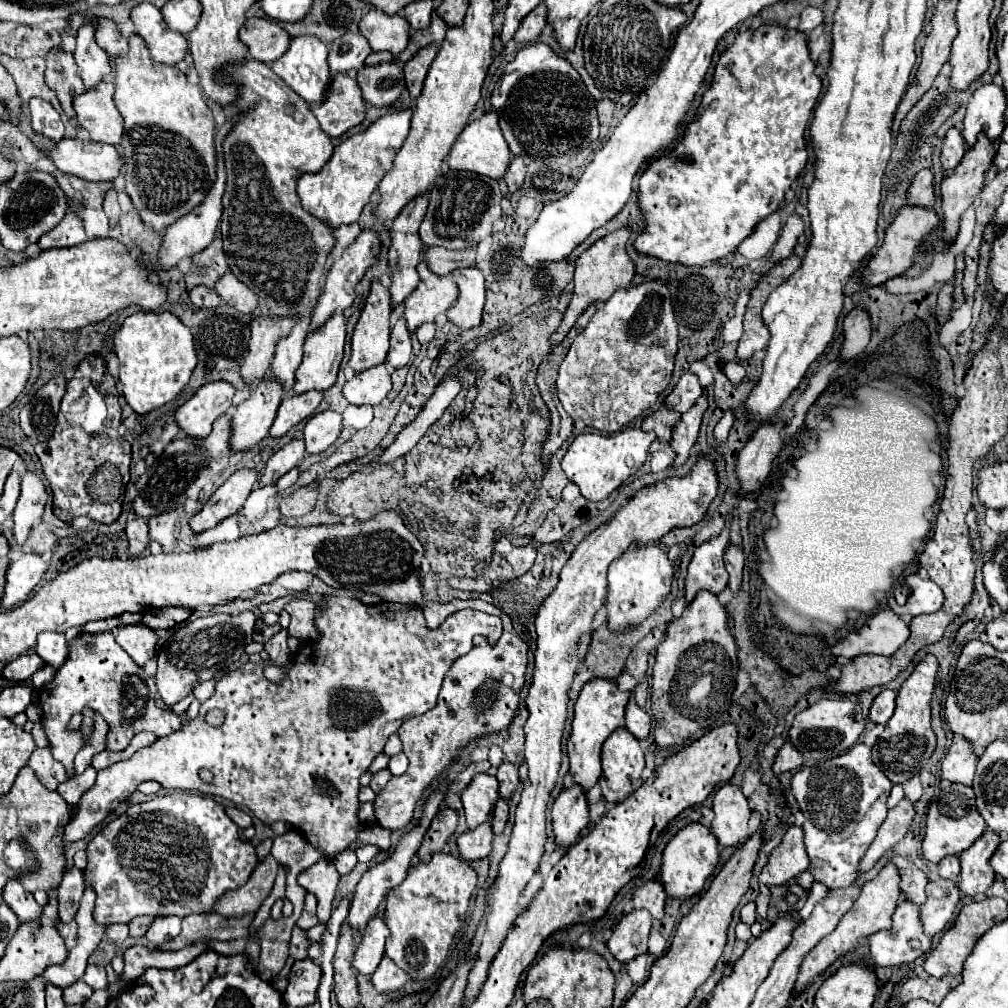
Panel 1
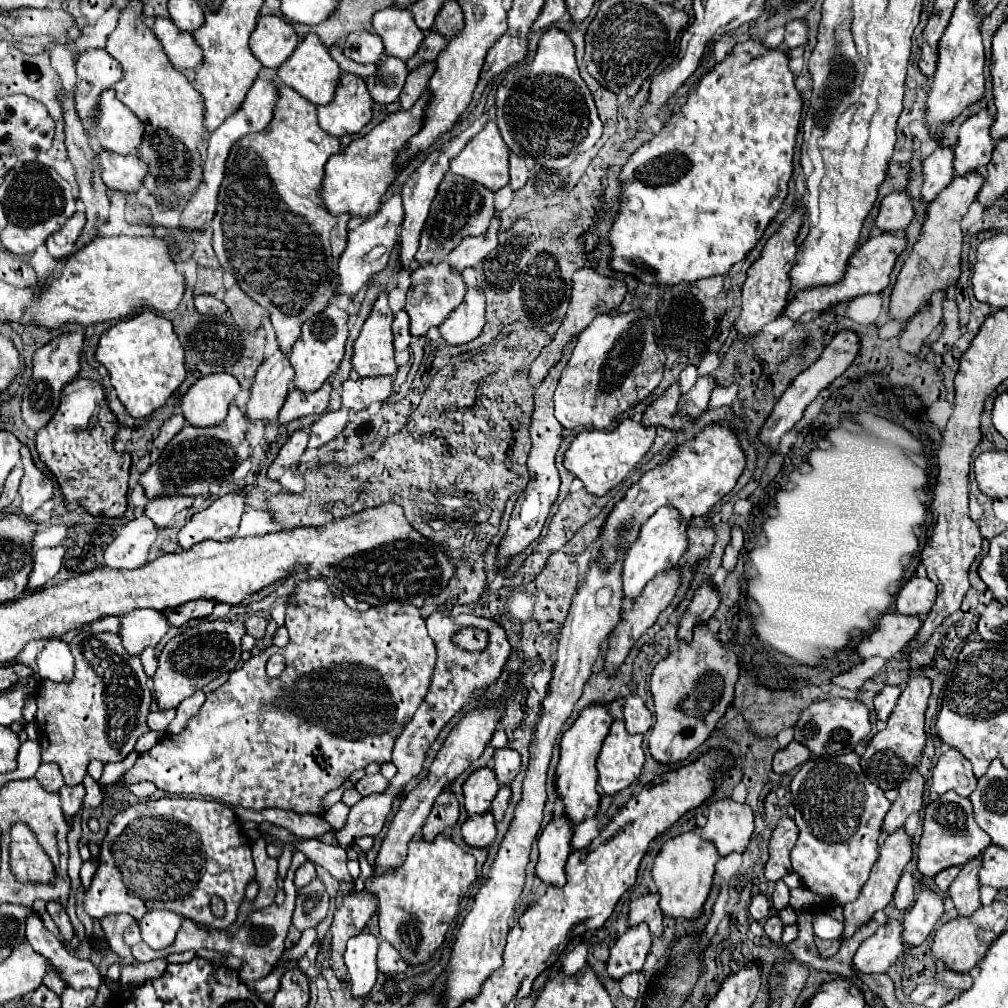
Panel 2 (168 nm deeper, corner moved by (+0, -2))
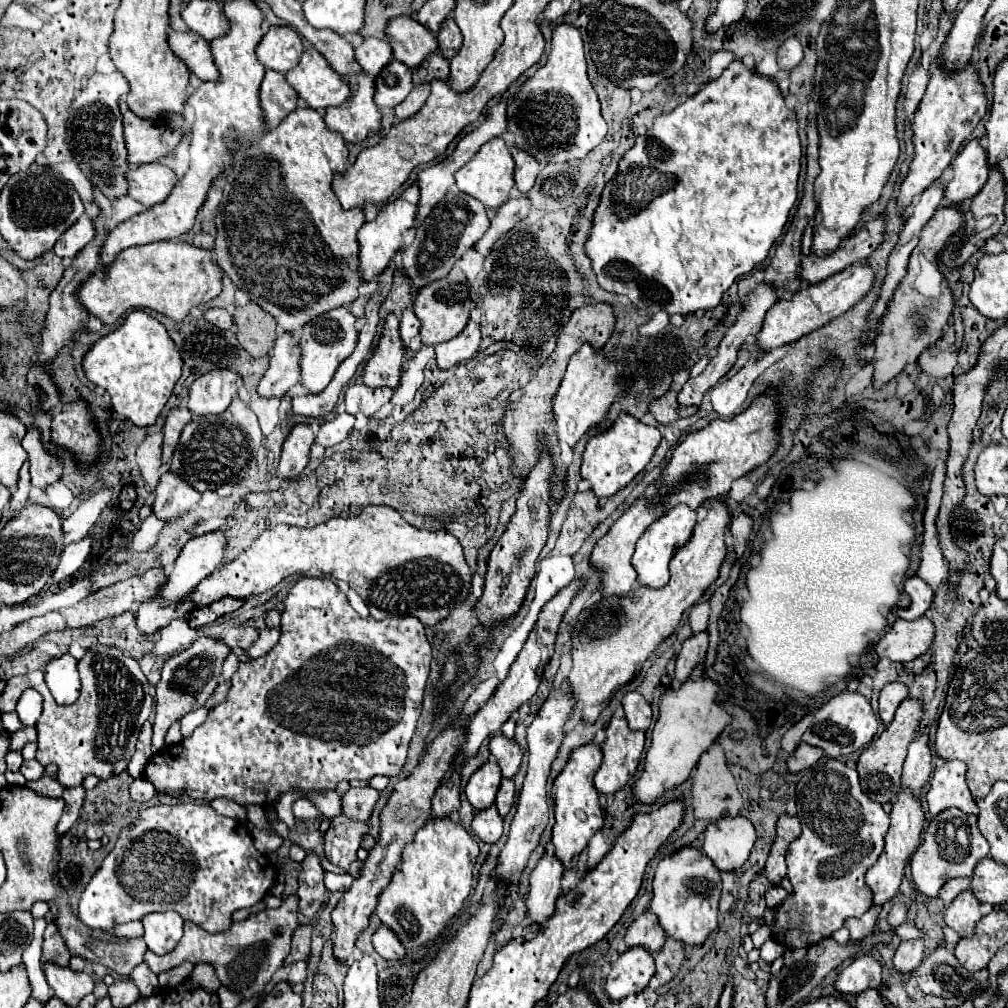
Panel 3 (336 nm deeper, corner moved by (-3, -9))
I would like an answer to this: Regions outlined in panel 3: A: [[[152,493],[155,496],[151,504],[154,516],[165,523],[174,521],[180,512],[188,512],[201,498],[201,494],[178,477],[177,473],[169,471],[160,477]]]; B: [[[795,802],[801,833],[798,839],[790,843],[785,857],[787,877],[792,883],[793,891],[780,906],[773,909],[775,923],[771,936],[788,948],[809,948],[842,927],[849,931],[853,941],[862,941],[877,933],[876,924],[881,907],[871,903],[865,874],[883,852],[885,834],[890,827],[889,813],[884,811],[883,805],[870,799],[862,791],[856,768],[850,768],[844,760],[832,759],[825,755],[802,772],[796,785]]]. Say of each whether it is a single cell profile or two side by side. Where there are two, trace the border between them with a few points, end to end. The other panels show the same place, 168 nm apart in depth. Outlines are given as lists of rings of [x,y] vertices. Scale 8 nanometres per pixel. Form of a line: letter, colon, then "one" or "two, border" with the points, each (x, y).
A: one
B: two, border (872, 906), (860, 916), (849, 917), (843, 926)

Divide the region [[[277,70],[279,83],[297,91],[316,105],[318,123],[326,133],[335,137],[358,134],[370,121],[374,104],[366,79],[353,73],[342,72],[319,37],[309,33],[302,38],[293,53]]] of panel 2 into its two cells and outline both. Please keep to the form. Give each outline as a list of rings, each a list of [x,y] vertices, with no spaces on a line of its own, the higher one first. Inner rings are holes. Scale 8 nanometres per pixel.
[[[313,33],[302,38],[287,61],[276,70],[280,79],[279,83],[297,91],[299,95],[316,106],[327,105],[333,100],[340,76],[342,76],[342,69],[329,54],[327,46],[323,45],[319,37]]]
[[[342,72],[333,100],[327,105],[316,106],[318,123],[329,135],[353,136],[371,121],[374,107],[366,79]]]

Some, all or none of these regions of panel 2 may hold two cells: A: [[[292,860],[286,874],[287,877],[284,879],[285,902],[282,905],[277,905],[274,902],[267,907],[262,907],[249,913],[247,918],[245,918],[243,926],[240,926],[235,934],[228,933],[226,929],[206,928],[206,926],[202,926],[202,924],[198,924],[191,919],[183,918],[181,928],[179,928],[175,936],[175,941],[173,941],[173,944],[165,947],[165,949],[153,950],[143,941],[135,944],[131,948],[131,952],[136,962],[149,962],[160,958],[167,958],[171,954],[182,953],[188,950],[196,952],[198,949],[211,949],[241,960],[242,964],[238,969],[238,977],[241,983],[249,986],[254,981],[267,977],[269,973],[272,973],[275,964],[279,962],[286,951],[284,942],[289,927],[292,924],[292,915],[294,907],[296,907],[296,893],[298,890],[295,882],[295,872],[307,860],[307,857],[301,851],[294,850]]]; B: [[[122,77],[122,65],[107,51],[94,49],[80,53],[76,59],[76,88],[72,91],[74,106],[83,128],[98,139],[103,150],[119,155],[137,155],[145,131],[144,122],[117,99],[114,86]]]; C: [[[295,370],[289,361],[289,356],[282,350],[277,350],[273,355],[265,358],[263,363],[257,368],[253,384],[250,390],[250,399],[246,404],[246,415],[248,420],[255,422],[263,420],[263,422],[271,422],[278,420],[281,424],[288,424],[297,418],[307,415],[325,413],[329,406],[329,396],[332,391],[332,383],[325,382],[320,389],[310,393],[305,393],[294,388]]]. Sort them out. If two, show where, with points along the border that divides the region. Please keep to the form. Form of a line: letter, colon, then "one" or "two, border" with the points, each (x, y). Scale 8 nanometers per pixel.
A: one
B: two, border (113, 88), (108, 88), (99, 97), (98, 114), (95, 117), (95, 123), (89, 130)
C: two, border (293, 388), (286, 393), (286, 397), (277, 414), (278, 419)

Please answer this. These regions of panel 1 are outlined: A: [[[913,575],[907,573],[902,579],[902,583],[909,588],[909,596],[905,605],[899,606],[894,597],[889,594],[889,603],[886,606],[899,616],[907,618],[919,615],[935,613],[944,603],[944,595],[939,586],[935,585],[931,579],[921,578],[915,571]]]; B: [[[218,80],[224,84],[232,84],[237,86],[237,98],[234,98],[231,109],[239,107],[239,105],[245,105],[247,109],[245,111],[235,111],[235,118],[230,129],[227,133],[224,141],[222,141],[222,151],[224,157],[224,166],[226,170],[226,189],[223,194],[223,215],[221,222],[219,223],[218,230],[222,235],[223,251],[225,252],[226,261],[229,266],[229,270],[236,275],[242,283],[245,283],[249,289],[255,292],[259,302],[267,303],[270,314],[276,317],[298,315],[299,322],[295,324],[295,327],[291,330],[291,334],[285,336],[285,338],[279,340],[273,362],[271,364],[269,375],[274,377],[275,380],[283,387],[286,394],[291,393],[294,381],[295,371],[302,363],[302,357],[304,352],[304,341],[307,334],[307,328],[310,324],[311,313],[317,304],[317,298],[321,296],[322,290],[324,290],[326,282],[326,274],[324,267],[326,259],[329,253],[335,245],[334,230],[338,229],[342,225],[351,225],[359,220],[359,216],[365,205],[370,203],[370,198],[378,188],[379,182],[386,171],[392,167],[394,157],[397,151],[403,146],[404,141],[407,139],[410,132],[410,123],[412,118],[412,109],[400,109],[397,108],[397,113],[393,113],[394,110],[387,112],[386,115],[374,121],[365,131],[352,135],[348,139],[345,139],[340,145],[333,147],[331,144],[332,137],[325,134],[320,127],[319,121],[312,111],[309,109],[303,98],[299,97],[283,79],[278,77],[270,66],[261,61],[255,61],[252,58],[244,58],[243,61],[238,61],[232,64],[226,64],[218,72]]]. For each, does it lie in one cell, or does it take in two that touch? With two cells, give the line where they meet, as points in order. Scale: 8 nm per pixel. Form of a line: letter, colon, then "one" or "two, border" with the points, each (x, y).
A: one
B: two, border (334, 147), (323, 166), (316, 172), (305, 172), (295, 182), (302, 208), (333, 230)

